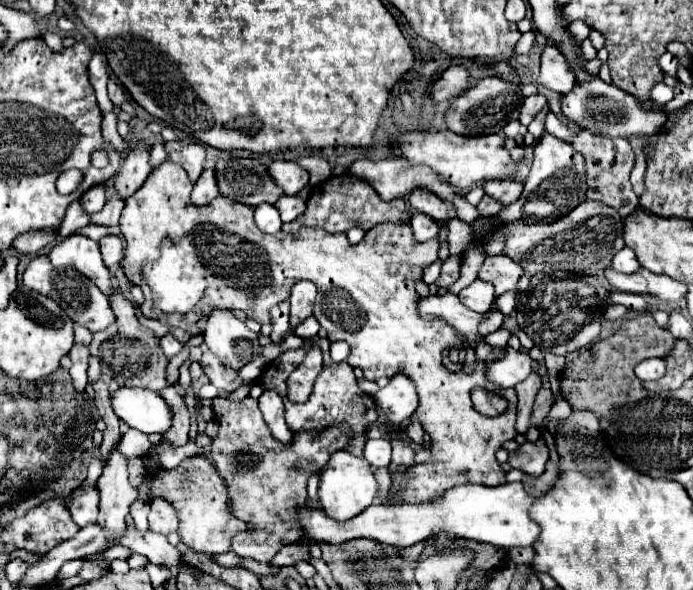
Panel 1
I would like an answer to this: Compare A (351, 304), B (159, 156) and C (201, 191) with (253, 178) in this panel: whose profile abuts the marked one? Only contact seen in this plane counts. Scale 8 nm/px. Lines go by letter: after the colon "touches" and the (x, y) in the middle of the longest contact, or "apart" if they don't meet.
A: touches (236, 200)
B: apart
C: touches (216, 181)

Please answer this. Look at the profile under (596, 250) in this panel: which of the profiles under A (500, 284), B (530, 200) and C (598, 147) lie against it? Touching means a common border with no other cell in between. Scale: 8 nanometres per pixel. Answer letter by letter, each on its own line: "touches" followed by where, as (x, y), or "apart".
A: touches (518, 264)
B: touches (541, 222)
C: touches (607, 205)

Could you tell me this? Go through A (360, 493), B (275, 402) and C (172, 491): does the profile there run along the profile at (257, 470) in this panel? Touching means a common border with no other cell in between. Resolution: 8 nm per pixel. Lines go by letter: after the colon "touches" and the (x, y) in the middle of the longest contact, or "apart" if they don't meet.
A: touches (329, 458)
B: touches (276, 439)
C: touches (225, 485)

